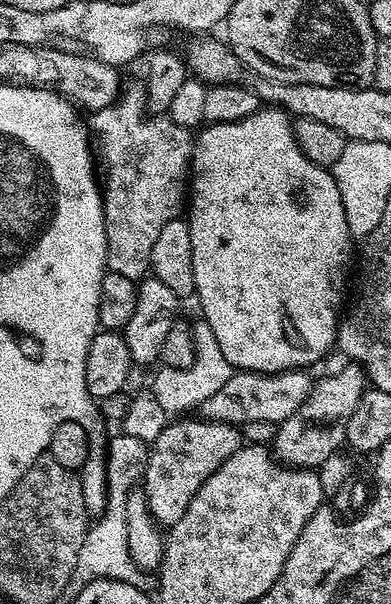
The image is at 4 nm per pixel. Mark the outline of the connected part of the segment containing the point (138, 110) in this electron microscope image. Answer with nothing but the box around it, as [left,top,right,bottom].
[89,85,193,282]

